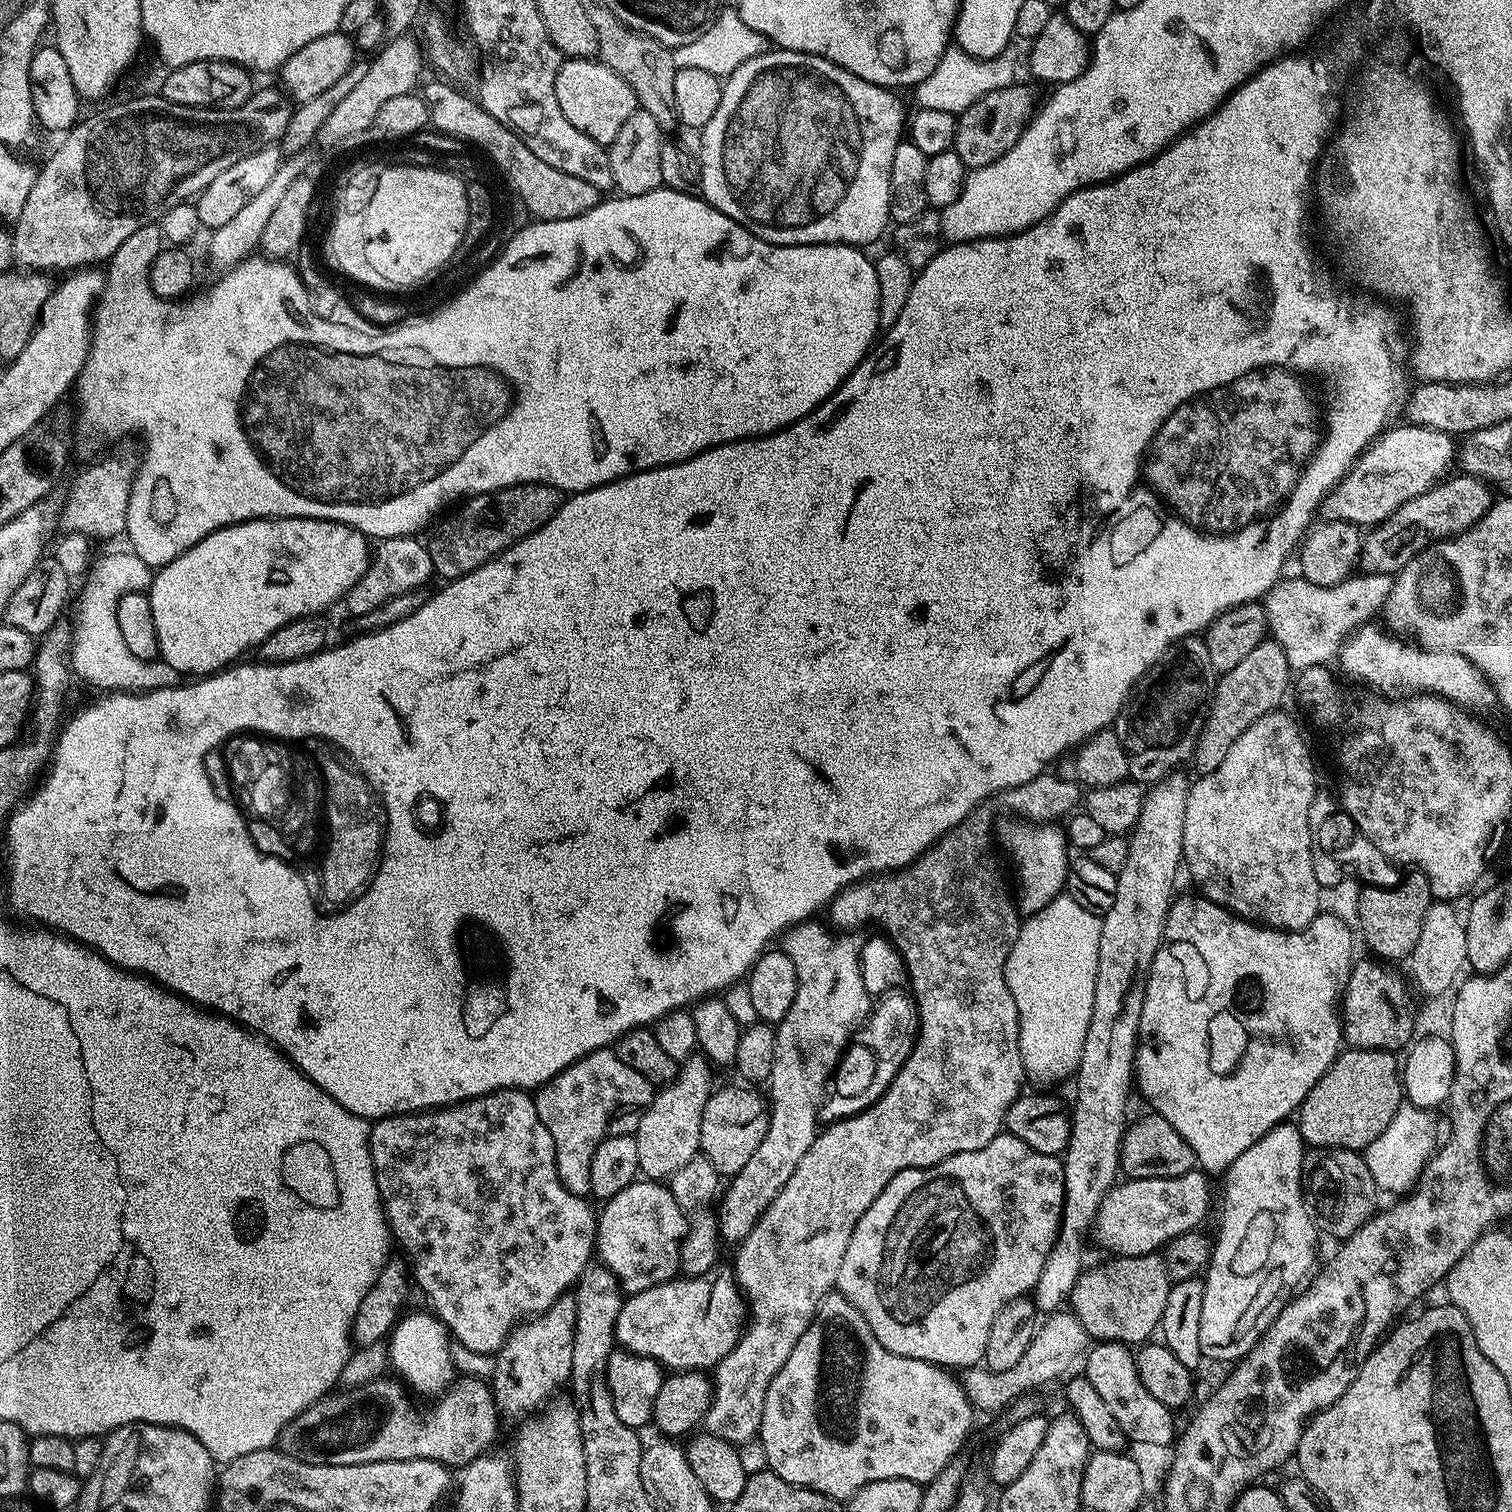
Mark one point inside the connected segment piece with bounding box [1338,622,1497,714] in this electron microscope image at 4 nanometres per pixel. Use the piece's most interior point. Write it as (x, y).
(1386, 664)

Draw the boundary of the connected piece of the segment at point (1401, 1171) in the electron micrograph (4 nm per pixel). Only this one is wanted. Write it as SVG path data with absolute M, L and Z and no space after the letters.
M1411 1102L1405 1103L1398 1114L1394 1114L1390 1126L1386 1126L1386 1130L1382 1130L1382 1134L1370 1142L1368 1150L1377 1189L1389 1188L1392 1192L1400 1192L1396 1194L1404 1194L1419 1180L1424 1165L1438 1147L1436 1120L1432 1116L1435 1115L1427 1108L1419 1108Z

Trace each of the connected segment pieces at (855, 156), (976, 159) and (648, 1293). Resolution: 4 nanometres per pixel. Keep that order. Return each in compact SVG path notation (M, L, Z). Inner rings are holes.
M785 48L769 50L742 62L742 66L738 66L738 70L731 72L723 81L723 86L722 102L718 102L718 110L714 110L714 118L710 118L710 122L706 122L706 126L699 133L698 155L702 166L700 192L703 199L718 210L722 210L722 214L734 218L734 222L749 228L758 238L771 244L865 246L864 244L874 243L883 234L884 227L890 224L891 162L894 159L895 148L899 146L906 132L906 112L904 116L904 108L900 105L895 91L866 82L821 56Z
M1017 82L1009 88L986 94L986 98L978 98L974 106L959 113L952 148L958 158L962 158L965 169L990 166L998 158L1002 158L1002 154L1009 152L1024 133L1024 128L1032 119L1037 107L1038 99L1036 100L1035 94L1023 82Z
M717 1266L711 1268L706 1274L701 1276L685 1276L673 1278L662 1282L658 1286L650 1286L650 1290L642 1290L641 1292L633 1292L625 1299L622 1310L618 1314L618 1322L616 1323L616 1343L625 1352L633 1352L639 1356L645 1356L656 1361L657 1364L668 1370L678 1372L695 1372L697 1370L715 1369L716 1363L722 1358L726 1358L726 1354L730 1354L730 1350L734 1350L734 1346L740 1340L740 1334L746 1327L746 1300L740 1291L740 1285L736 1283L736 1274L731 1267L723 1268Z

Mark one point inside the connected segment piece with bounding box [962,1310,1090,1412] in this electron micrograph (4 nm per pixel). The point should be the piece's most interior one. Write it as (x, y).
(1056, 1345)

